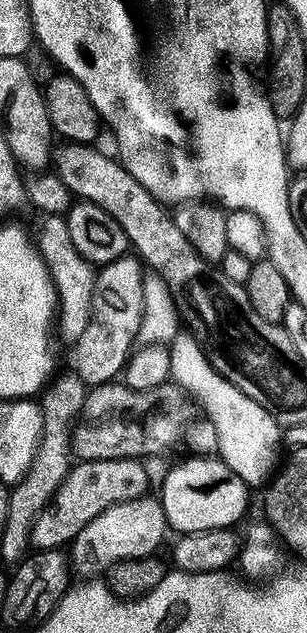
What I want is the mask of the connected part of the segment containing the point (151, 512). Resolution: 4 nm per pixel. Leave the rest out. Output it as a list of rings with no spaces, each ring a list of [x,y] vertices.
[[[143,497],[124,501],[120,505],[112,505],[100,513],[100,517],[92,517],[84,529],[74,538],[72,544],[72,567],[82,577],[90,577],[94,571],[94,563],[111,565],[125,559],[149,559],[154,551],[166,539],[168,524],[162,508],[161,498]]]

